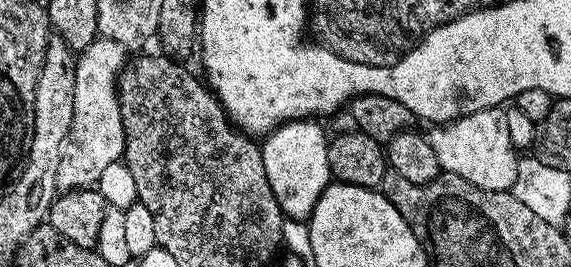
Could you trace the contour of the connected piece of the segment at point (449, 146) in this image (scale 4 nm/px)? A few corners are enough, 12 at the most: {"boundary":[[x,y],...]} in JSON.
{"boundary":[[502,107],[429,139],[437,162],[481,190],[514,189],[520,157]]}

